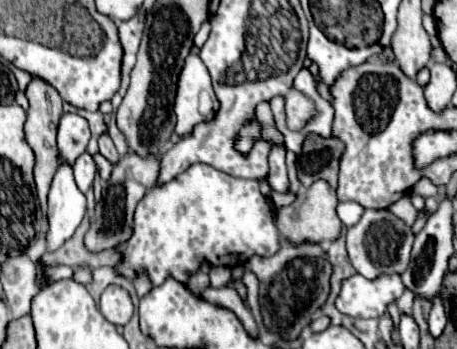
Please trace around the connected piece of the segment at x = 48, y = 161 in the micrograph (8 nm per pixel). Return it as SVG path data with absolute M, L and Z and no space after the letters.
M33 77L31 83L25 89L27 101L29 101L29 109L27 109L27 123L25 123L25 137L27 143L33 147L37 163L35 163L35 183L37 183L37 195L39 195L39 203L43 209L47 209L47 193L49 193L49 185L51 179L55 175L57 169L57 125L59 119L63 115L63 99L59 97L59 93L43 79Z

